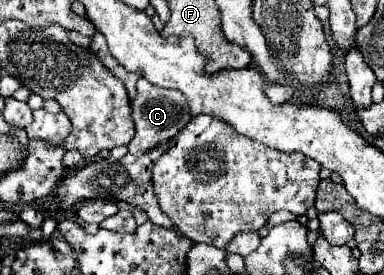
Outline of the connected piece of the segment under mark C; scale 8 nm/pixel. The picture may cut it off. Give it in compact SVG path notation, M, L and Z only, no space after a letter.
M138 82L138 94L134 100L130 100L130 106L132 106L132 118L136 124L136 136L132 138L128 148L130 148L130 154L134 156L140 156L142 152L148 152L156 144L162 144L174 138L192 118L188 112L186 100L180 92L154 86L150 82Z

